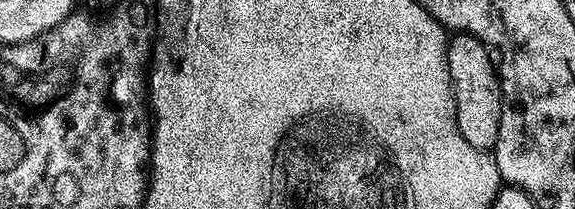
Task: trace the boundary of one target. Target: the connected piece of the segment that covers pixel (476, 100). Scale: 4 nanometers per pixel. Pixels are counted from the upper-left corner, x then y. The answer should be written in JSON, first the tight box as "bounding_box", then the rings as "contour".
{"bounding_box":[447,33,503,151],"contour":[[[456,33],[447,44],[447,63],[451,87],[455,93],[457,128],[473,148],[490,151],[501,128],[503,94],[499,91],[499,75],[492,51],[471,34]]]}

